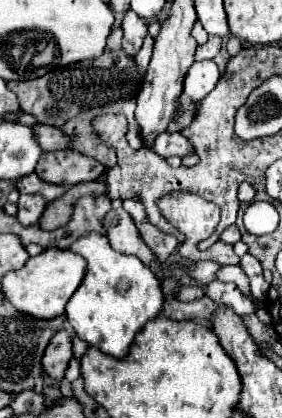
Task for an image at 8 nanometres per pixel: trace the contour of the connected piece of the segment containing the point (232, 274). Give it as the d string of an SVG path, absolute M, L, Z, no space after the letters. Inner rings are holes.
M222 266L222 270L218 270L216 276L224 276L226 282L234 282L244 294L250 296L250 290L248 290L248 278L246 278L246 274L242 272L240 266Z

